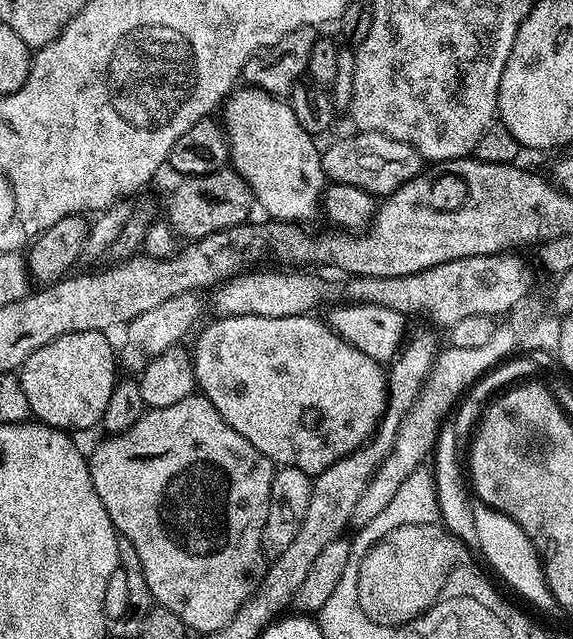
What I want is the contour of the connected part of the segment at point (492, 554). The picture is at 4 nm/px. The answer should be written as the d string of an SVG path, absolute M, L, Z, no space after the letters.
M475 503L472 509L477 529L477 549L483 552L482 560L491 564L490 572L496 578L499 576L521 600L536 605L543 613L556 612L555 596L547 582L543 561L529 535L525 535L516 521L509 519L509 515L500 513L498 509L491 509L482 503Z

